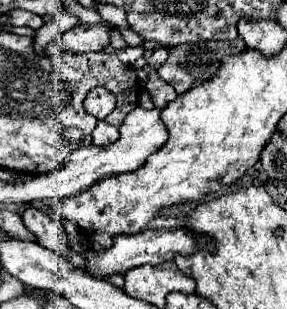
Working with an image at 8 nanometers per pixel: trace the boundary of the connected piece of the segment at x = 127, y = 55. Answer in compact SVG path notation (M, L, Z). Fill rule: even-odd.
M141 46L137 47L125 47L120 50L116 50L116 55L119 60L125 65L133 65L137 59L139 59L144 52L144 48Z

